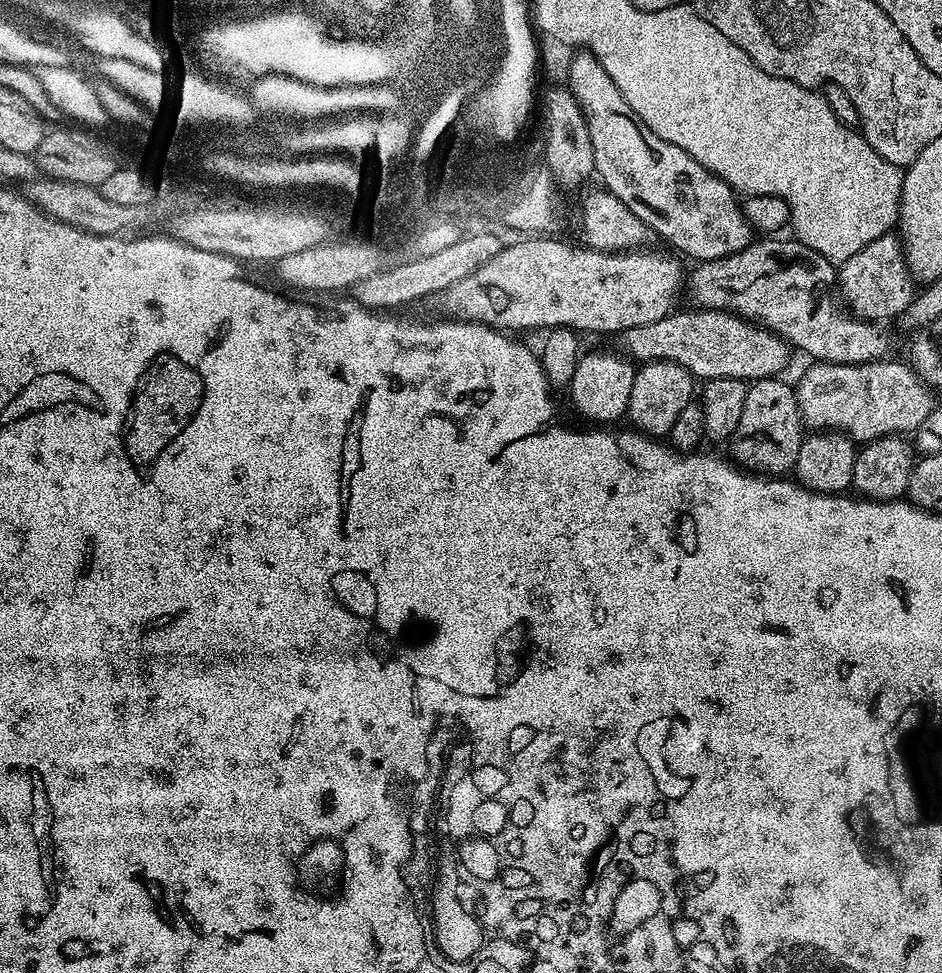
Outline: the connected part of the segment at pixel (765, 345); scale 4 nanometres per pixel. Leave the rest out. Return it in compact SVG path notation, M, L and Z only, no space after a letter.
M716 308L692 311L696 312L676 310L666 318L658 318L658 322L646 322L646 326L634 326L619 333L623 355L640 364L669 360L701 381L734 378L755 382L770 380L783 373L780 371L788 364L790 348L776 333L731 312L719 312Z

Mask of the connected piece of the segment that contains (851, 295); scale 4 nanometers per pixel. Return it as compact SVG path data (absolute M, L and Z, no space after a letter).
M892 234L883 236L839 265L838 292L841 297L848 296L847 311L861 320L881 322L903 317L913 298L914 284L908 275L901 241Z

